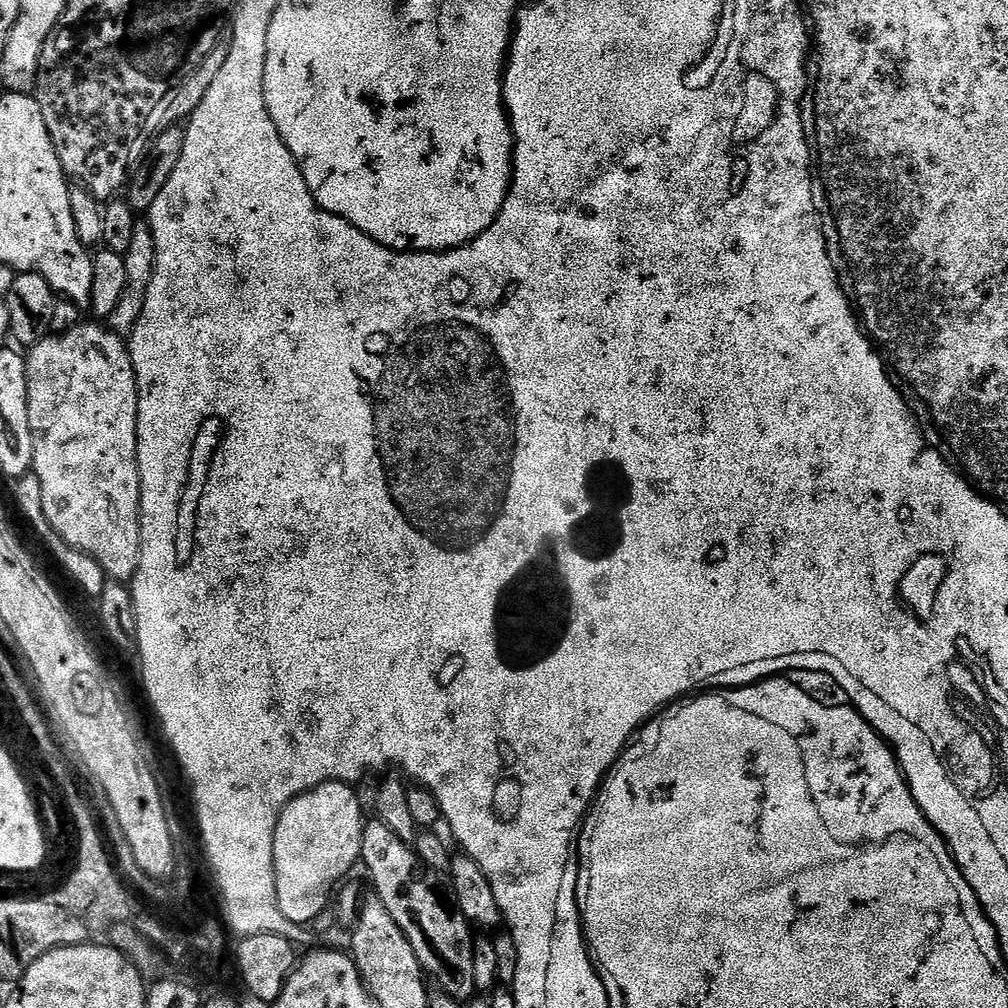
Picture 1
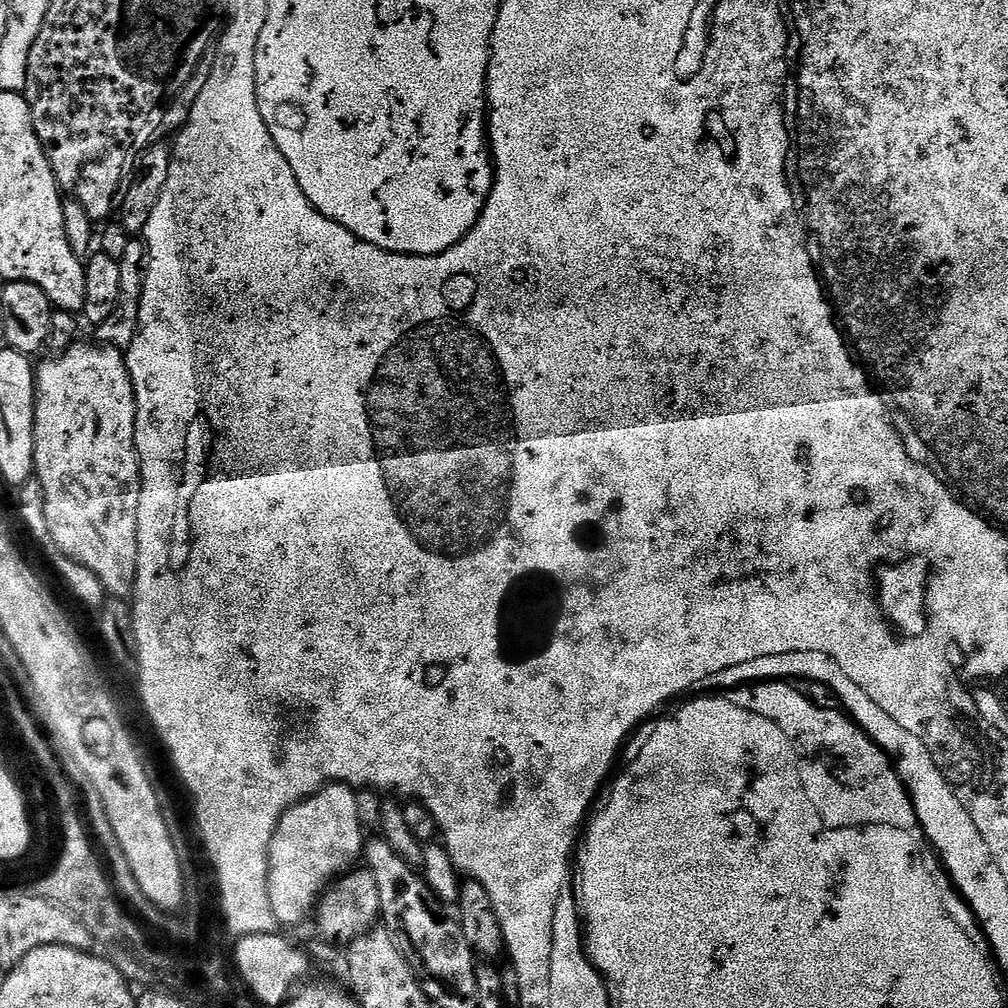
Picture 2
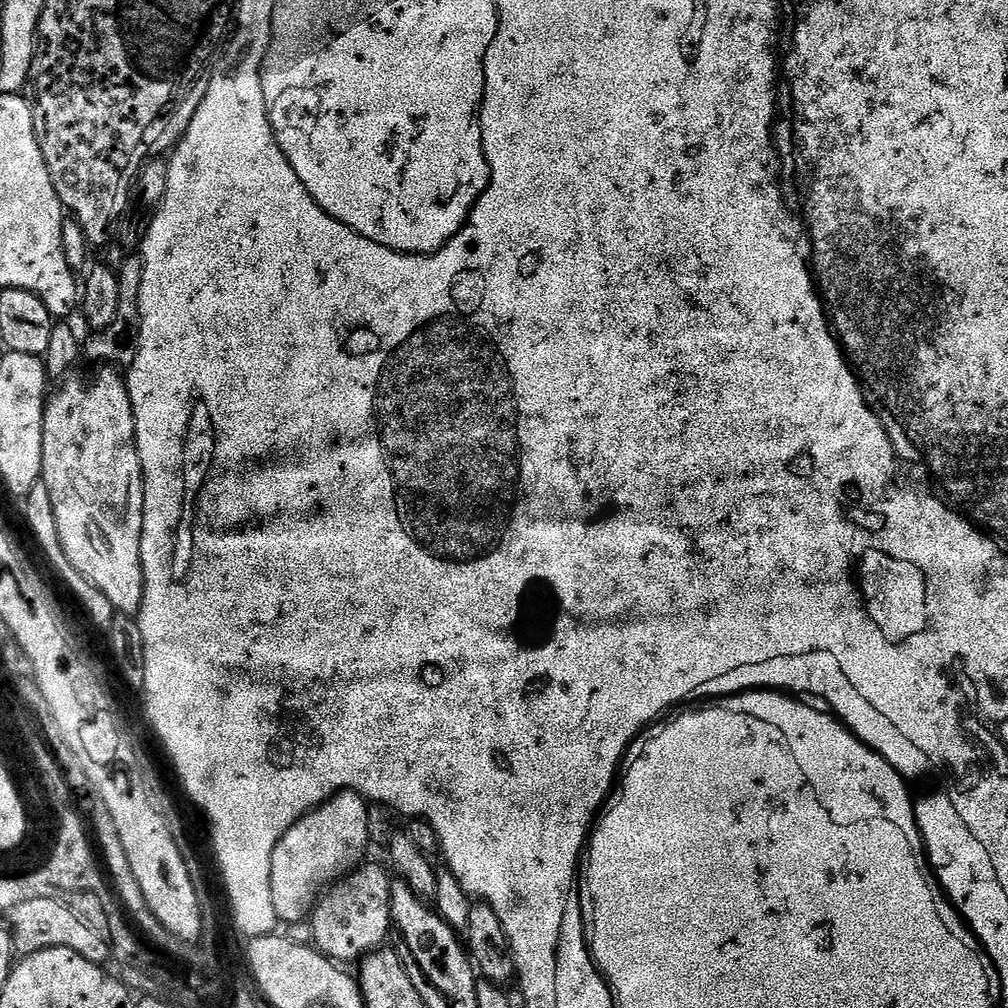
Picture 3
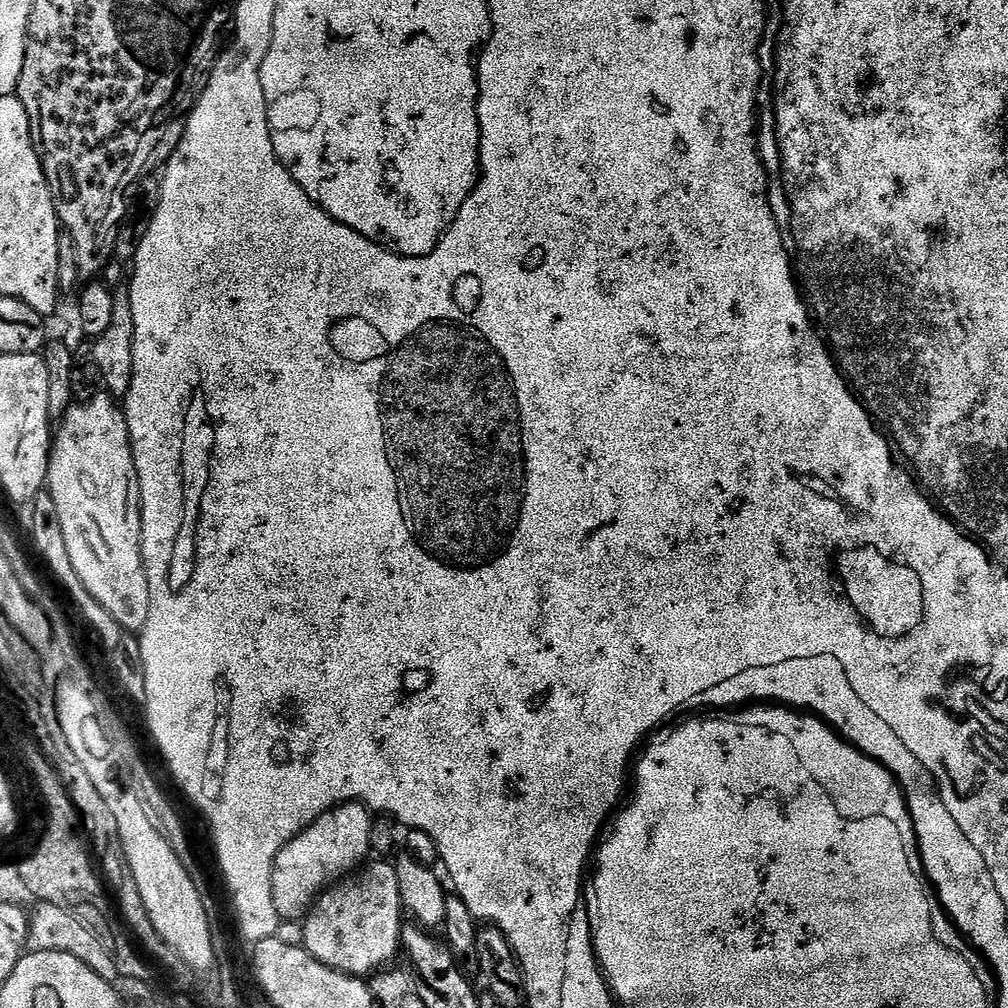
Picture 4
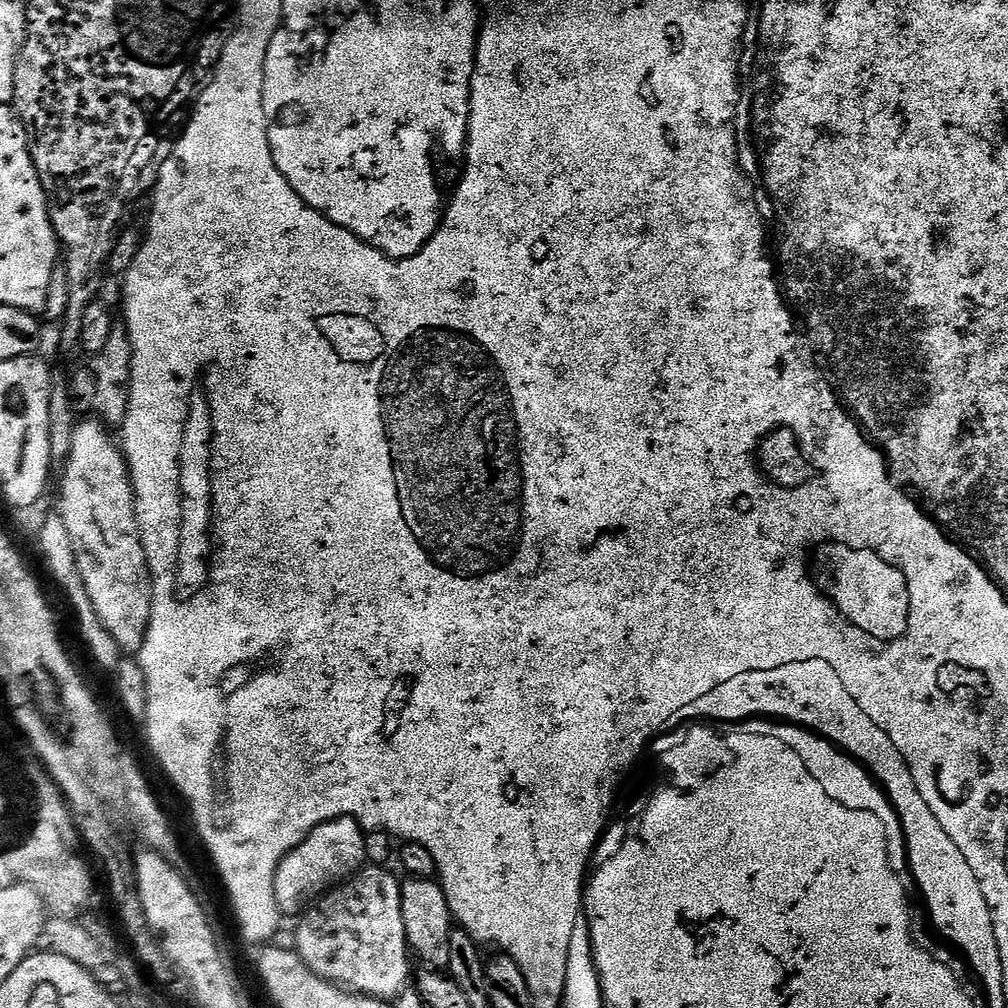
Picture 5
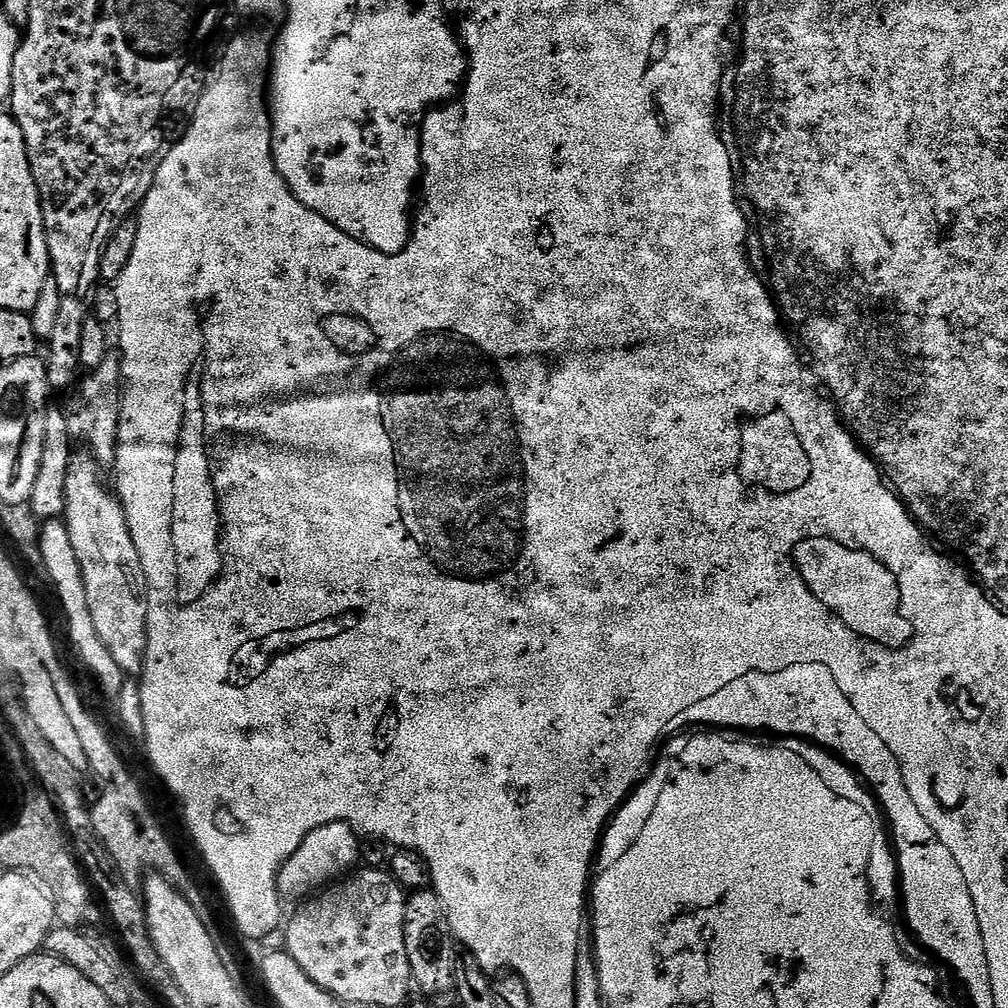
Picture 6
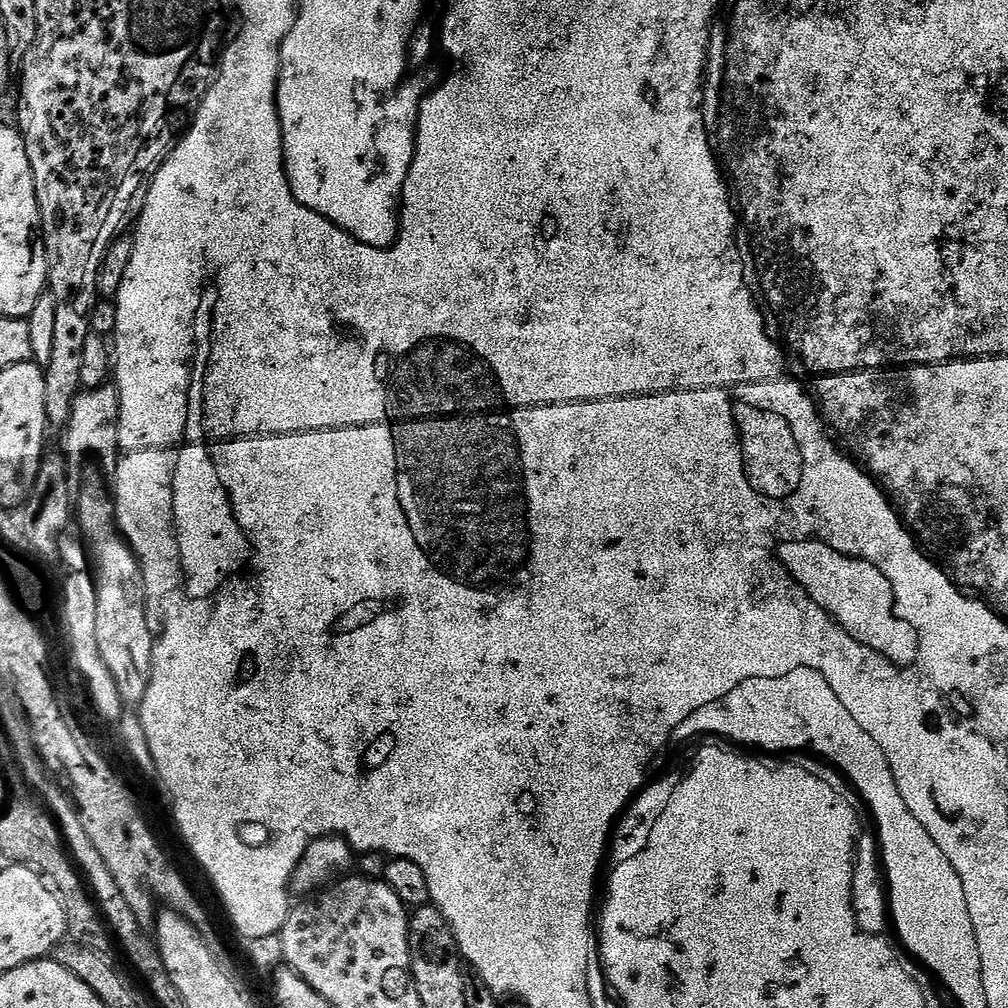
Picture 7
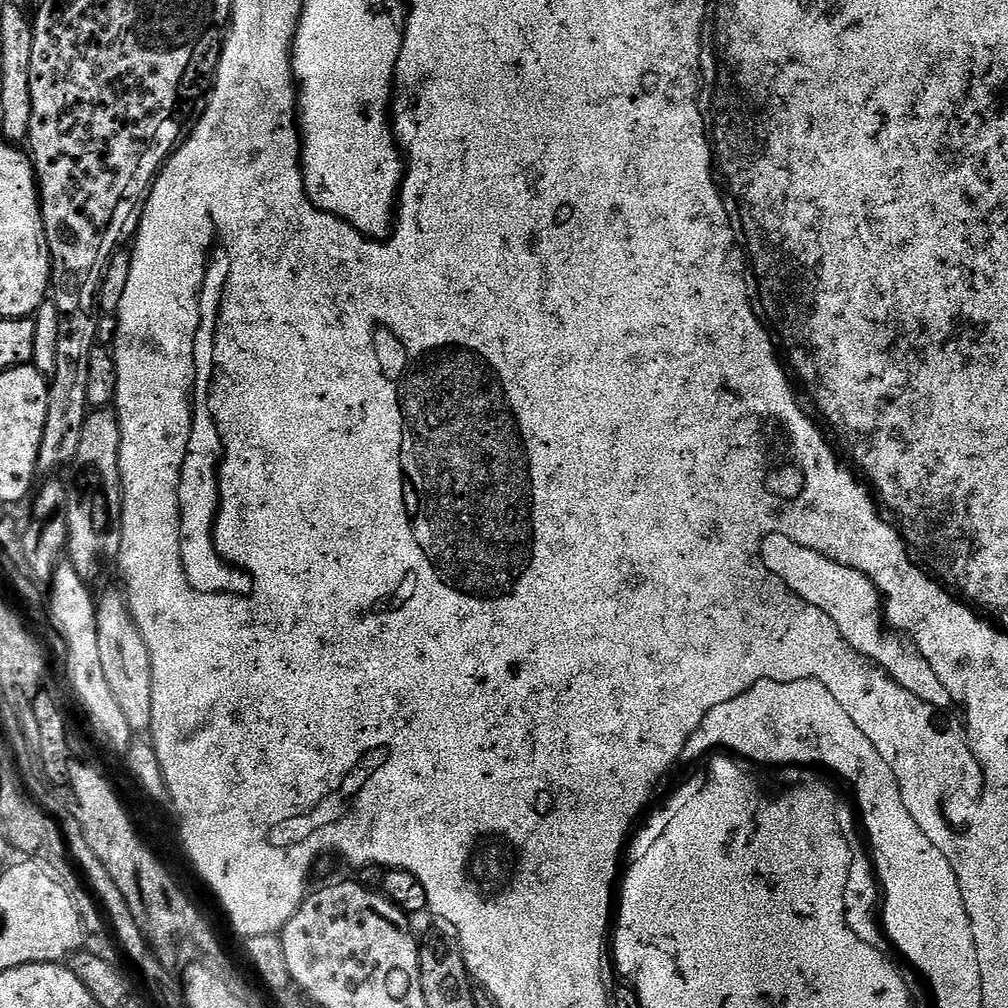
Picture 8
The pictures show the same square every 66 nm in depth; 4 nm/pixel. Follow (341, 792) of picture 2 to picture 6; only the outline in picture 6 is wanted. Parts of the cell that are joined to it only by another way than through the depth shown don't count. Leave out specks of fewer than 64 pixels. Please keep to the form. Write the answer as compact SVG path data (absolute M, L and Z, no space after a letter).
M330 823L320 826L318 830L314 830L304 839L302 846L284 864L284 869L280 872L281 897L285 901L300 902L319 893L325 886L339 881L345 874L351 873L357 867L357 865L355 866L356 860L358 864L361 856L361 837L349 824Z

